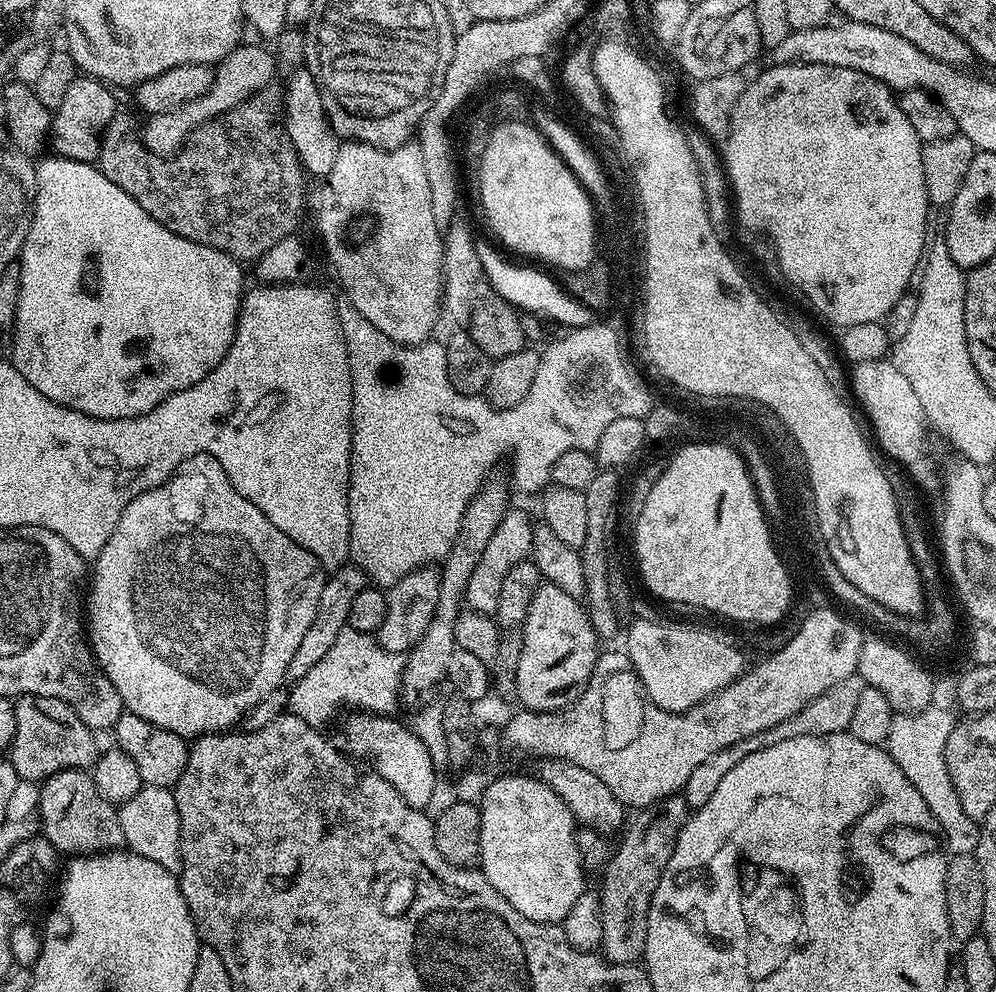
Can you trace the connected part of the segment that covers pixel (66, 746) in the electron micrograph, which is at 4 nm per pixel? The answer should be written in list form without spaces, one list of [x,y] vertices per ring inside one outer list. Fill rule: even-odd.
[[[21,695],[14,704],[14,738],[6,755],[12,761],[16,775],[21,781],[36,780],[35,782],[40,782],[51,776],[53,772],[71,768],[91,769],[95,765],[98,755],[96,736],[97,733],[88,728],[86,722],[82,722],[82,718],[78,718],[78,714],[74,714],[74,710],[70,706],[66,706],[66,702],[62,702],[58,698]]]

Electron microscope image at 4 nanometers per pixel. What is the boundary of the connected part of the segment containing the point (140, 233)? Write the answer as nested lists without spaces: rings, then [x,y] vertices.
[[[48,154],[35,161],[36,168],[36,201],[29,226],[28,237],[21,247],[18,257],[20,277],[22,278],[22,294],[18,298],[16,322],[11,325],[12,356],[10,363],[16,367],[18,374],[38,390],[38,394],[46,394],[50,402],[66,406],[70,410],[78,410],[87,416],[103,420],[121,420],[134,418],[154,410],[166,398],[175,392],[186,390],[206,374],[213,372],[226,358],[230,346],[234,342],[236,322],[240,318],[240,302],[244,299],[246,283],[241,261],[228,256],[222,250],[214,250],[205,244],[190,242],[162,226],[126,190],[114,186],[110,178],[100,173],[96,164],[83,164],[77,160],[67,160],[64,156]]]

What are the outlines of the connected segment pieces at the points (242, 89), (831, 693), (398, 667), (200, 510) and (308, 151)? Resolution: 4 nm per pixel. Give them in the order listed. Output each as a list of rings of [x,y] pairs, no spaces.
[[[241,43],[229,56],[225,56],[215,65],[212,85],[210,90],[206,90],[206,94],[202,94],[202,98],[194,98],[186,102],[186,106],[178,106],[166,114],[148,116],[145,124],[144,121],[142,124],[142,139],[145,146],[154,154],[171,158],[183,148],[185,140],[194,129],[202,127],[207,120],[226,114],[226,110],[249,100],[257,92],[265,91],[271,85],[268,83],[276,76],[276,68],[278,69],[277,57],[273,53],[271,56],[266,49],[264,46]]]
[[[858,674],[846,678],[842,682],[838,682],[838,686],[830,686],[830,690],[818,694],[818,698],[814,698],[814,702],[802,706],[802,710],[798,710],[798,714],[786,718],[786,722],[778,722],[778,726],[767,728],[765,732],[759,732],[750,738],[742,738],[738,742],[726,746],[726,750],[718,750],[718,754],[706,758],[706,762],[701,762],[690,773],[690,778],[686,778],[686,786],[682,790],[682,795],[689,809],[695,810],[706,806],[706,801],[714,794],[714,790],[718,790],[718,782],[722,782],[722,778],[726,778],[726,774],[730,774],[730,770],[734,770],[734,766],[738,766],[738,762],[742,762],[742,758],[746,758],[746,754],[754,754],[766,746],[774,746],[774,742],[786,742],[786,738],[848,732],[850,718],[854,718],[858,698],[861,697],[865,686],[864,679]]]
[[[350,627],[338,630],[338,638],[330,645],[330,651],[301,680],[295,681],[288,692],[287,711],[302,718],[310,726],[325,727],[328,715],[343,700],[349,700],[361,709],[377,714],[388,714],[396,699],[402,696],[401,680],[404,677],[405,657],[380,645],[371,632],[359,632]]]
[[[209,452],[183,460],[167,482],[138,494],[138,498],[122,510],[122,518],[118,526],[114,526],[114,534],[110,534],[110,542],[106,542],[99,556],[95,557],[94,564],[96,569],[93,572],[91,569],[90,587],[86,592],[86,635],[96,663],[106,678],[110,678],[127,711],[138,714],[138,718],[146,718],[146,722],[154,722],[154,726],[162,726],[162,730],[170,730],[185,738],[219,734],[239,725],[244,715],[258,706],[266,694],[285,683],[294,650],[302,646],[302,634],[306,634],[306,630],[310,630],[310,622],[314,622],[318,598],[322,598],[326,579],[326,569],[321,566],[319,558],[310,554],[310,550],[298,546],[298,542],[286,538],[286,534],[282,534],[282,530],[278,530],[278,526],[274,526],[274,522],[270,522],[270,518],[266,518],[254,502],[242,498],[222,462]]]
[[[301,66],[291,73],[288,80],[288,89],[282,92],[284,106],[282,109],[282,123],[284,135],[288,143],[296,151],[296,158],[300,167],[309,177],[320,176],[326,178],[330,170],[334,170],[334,158],[338,158],[342,140],[336,135],[331,122],[328,120],[329,108],[322,102],[322,89],[316,80],[315,71]]]

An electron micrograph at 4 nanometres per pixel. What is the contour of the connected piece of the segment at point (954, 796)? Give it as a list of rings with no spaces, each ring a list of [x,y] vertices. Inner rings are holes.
[[[929,706],[920,712],[897,712],[890,722],[890,730],[886,741],[886,750],[898,762],[898,770],[914,782],[914,790],[926,798],[926,806],[930,806],[930,814],[940,823],[942,843],[951,855],[975,853],[980,837],[980,824],[962,810],[962,802],[958,802],[958,794],[954,790],[954,782],[950,778],[950,770],[946,766],[946,741],[957,724],[957,717],[952,717],[944,708]]]

